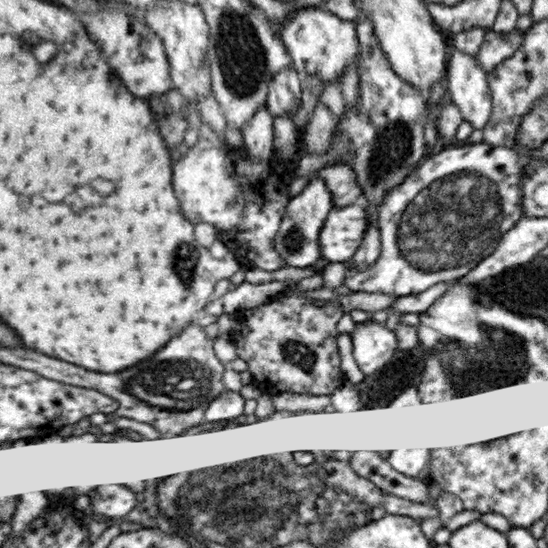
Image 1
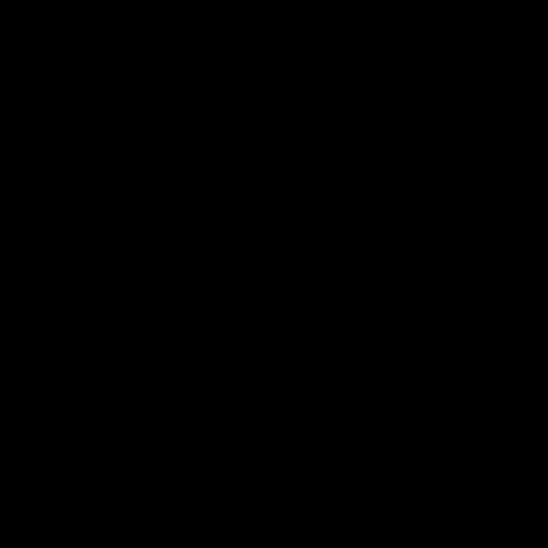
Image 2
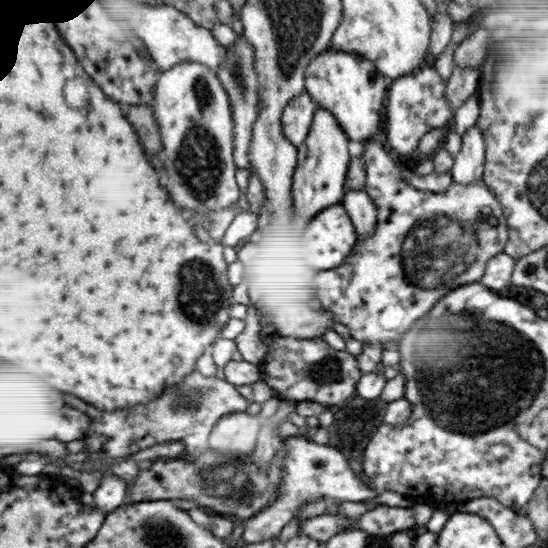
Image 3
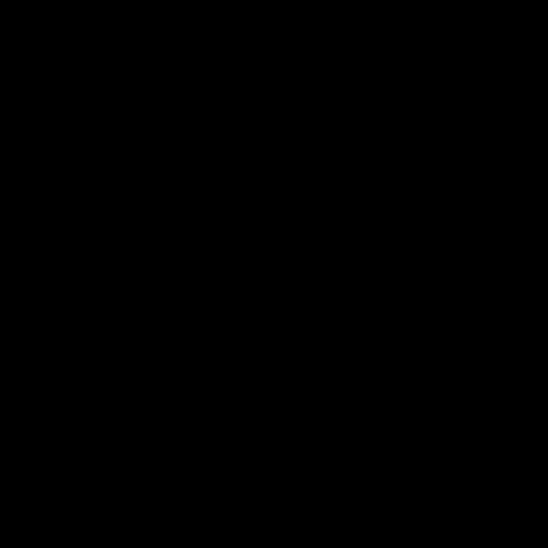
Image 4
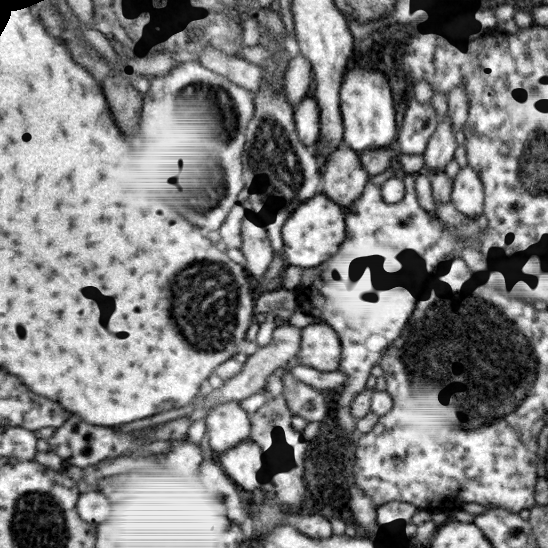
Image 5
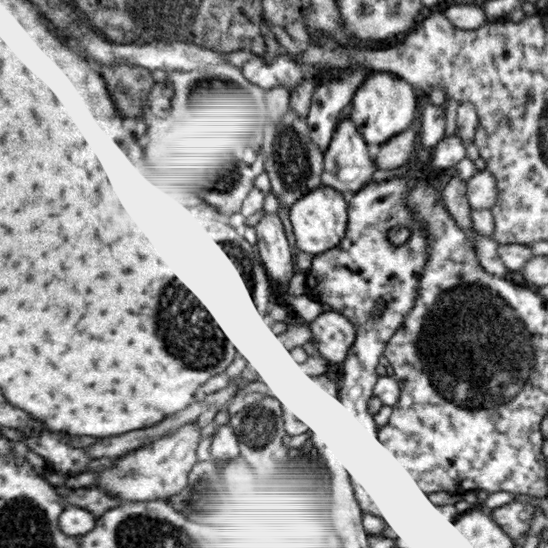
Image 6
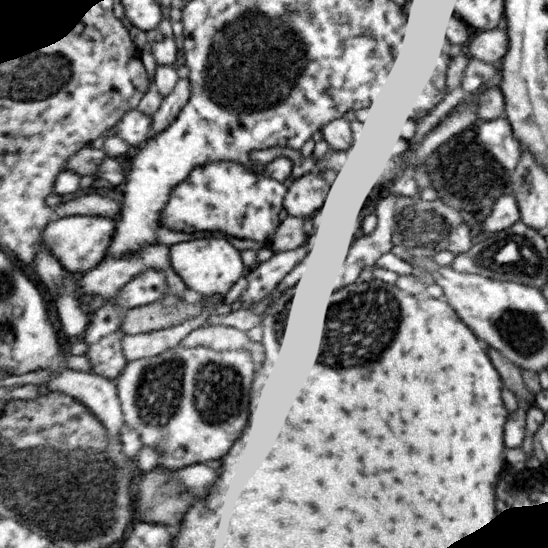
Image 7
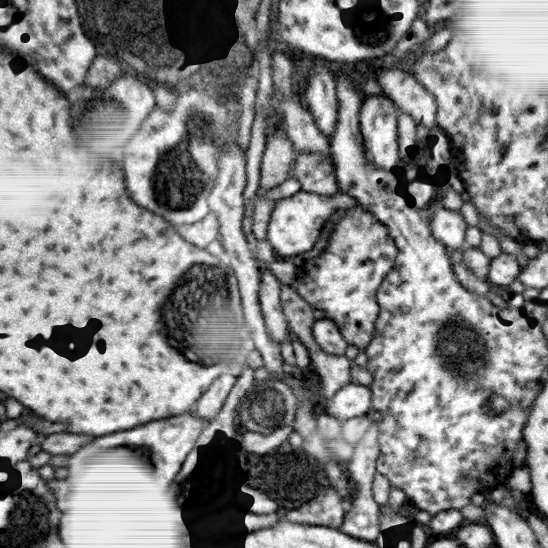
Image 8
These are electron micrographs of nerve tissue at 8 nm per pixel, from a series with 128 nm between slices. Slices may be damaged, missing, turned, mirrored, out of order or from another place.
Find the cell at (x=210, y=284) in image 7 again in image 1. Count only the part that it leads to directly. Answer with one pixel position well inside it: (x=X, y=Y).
(x=346, y=228)

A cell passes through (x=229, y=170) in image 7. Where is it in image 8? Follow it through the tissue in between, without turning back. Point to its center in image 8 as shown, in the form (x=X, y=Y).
(x=343, y=281)

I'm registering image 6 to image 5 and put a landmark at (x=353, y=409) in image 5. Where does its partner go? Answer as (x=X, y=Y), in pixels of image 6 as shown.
(x=367, y=397)

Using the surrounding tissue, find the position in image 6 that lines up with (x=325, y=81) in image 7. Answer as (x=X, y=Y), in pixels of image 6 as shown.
(x=431, y=399)

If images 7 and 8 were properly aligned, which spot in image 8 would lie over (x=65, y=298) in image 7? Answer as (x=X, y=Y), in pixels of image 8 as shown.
(x=334, y=78)

